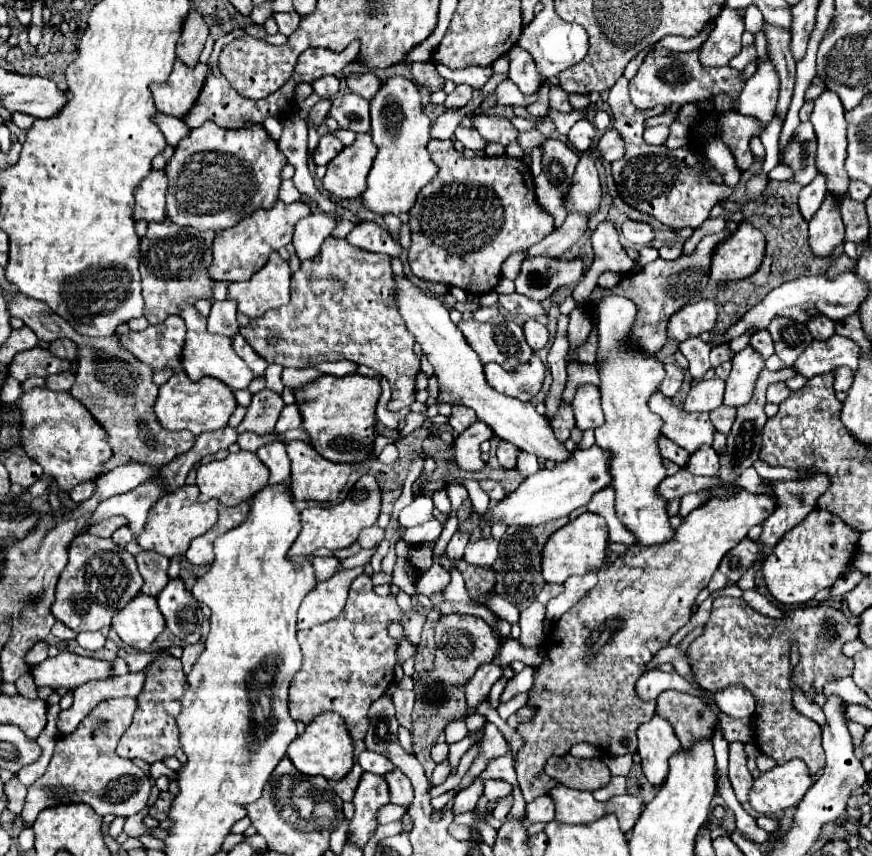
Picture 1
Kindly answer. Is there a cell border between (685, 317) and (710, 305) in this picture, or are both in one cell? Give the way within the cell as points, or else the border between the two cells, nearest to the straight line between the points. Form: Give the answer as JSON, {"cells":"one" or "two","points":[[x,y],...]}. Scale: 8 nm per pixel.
{"cells":"one","points":[[697,308]]}

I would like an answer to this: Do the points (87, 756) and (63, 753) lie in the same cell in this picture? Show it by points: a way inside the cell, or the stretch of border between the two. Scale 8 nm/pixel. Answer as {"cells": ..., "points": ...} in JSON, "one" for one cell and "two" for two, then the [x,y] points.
{"cells":"one","points":[[76,758]]}

